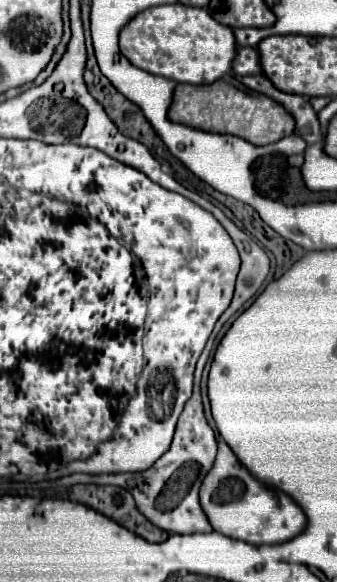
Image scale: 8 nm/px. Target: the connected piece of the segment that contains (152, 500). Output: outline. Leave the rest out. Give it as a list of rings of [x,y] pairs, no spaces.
[[[196,372],[194,378],[194,394],[186,402],[184,412],[178,418],[176,434],[170,444],[170,450],[162,454],[148,470],[144,472],[124,472],[124,474],[100,474],[98,478],[92,478],[92,474],[70,474],[64,476],[60,482],[62,486],[72,486],[72,484],[116,484],[124,486],[132,492],[138,510],[152,520],[156,526],[162,530],[168,530],[170,534],[190,534],[190,532],[212,532],[214,528],[210,526],[200,500],[198,492],[202,486],[204,476],[212,468],[216,458],[216,436],[214,430],[208,426],[206,416],[204,416],[204,406],[202,406],[202,396],[200,396],[200,372]]]

